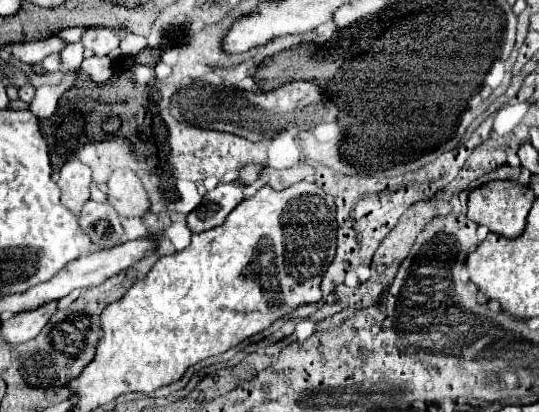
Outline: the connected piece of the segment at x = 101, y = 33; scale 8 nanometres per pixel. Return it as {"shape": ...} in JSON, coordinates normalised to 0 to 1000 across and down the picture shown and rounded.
{"shape":[[[174,66],[174,70],[163,70],[156,85],[152,85],[152,109],[160,119],[167,119],[178,138],[193,138],[200,133],[208,119],[215,119],[223,104],[223,95],[212,85],[212,75],[197,70],[197,66]]]}

